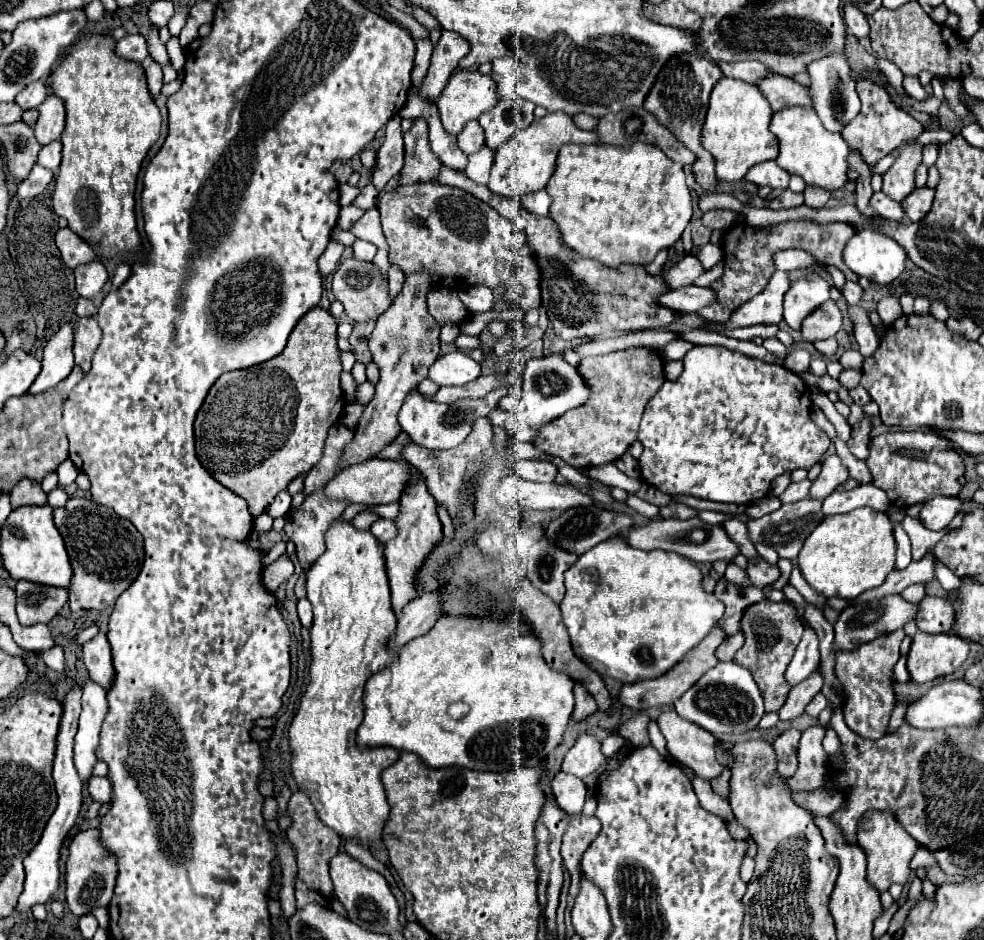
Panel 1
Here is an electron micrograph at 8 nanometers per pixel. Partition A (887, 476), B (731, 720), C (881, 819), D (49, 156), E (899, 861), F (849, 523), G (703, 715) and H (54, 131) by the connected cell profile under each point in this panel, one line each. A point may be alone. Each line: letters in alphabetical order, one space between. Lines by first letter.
A
B G
C E
D
F
H

